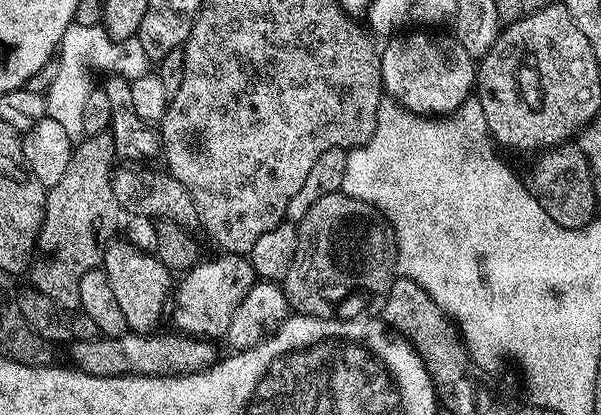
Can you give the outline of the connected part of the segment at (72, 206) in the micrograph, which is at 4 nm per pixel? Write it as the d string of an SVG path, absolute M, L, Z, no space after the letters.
M107 132L92 135L74 147L73 155L68 161L67 172L64 173L60 185L47 190L45 201L45 215L42 218L41 229L36 240L37 255L31 259L28 268L29 283L35 290L56 301L60 307L68 312L75 312L79 308L80 279L92 269L101 266L103 253L107 244L115 238L117 227L122 221L122 210L114 199L111 184L112 161L115 162L114 139Z

